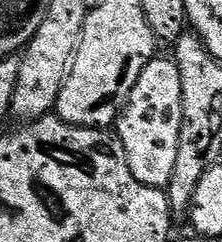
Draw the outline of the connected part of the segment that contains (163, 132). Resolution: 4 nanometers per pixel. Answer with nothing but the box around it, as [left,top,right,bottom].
[117,58,181,190]

